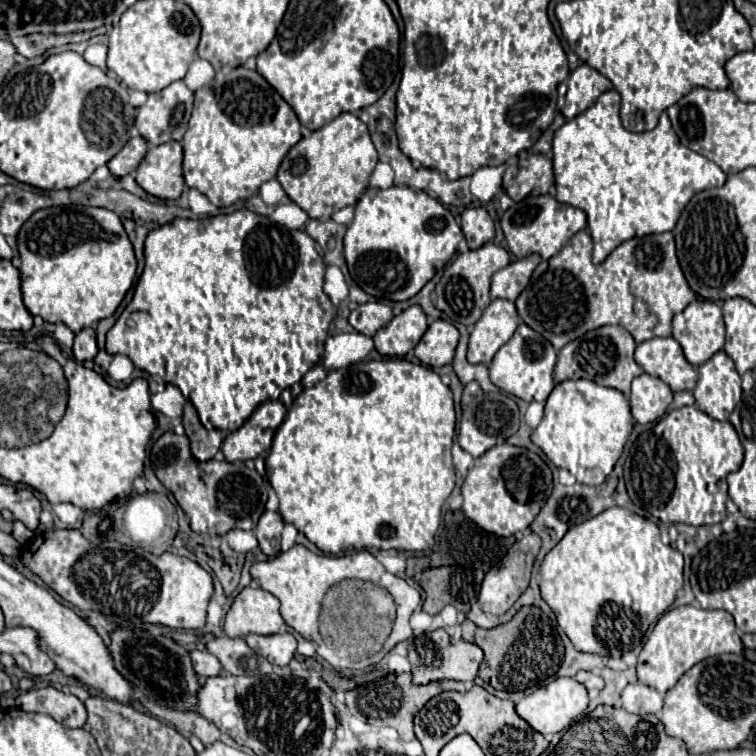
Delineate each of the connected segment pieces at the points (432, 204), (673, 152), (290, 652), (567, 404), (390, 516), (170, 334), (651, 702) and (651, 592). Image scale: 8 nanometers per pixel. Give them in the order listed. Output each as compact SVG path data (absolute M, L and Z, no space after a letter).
M390 186L386 190L368 188L356 202L354 220L348 224L343 239L343 254L350 276L364 292L382 302L402 302L416 296L422 286L450 262L462 238L462 230L452 212L436 198L430 198L426 192L408 186Z
M608 90L580 116L560 126L552 144L556 200L586 212L588 230L594 240L594 264L602 264L616 246L630 238L674 230L684 206L696 192L716 188L726 182L726 174L712 160L680 144L666 112L660 116L660 122L654 130L640 134L628 132L622 126L618 112L620 94L616 90Z
M272 634L272 636L246 636L246 644L264 656L274 666L288 666L296 654L296 638L292 634Z
M564 380L548 396L544 418L532 432L532 442L558 466L570 470L578 482L598 486L612 472L632 432L628 400L616 388L592 384L592 380Z
M389 357L381 360L368 360L358 362L348 368L330 372L322 382L316 386L304 390L300 396L294 398L292 408L288 410L284 422L276 430L272 438L272 446L266 456L266 474L268 480L278 496L278 512L284 522L296 526L298 532L302 532L312 544L316 544L326 554L346 554L348 550L368 550L368 548L380 548L380 550L430 550L434 546L434 534L440 526L440 510L450 492L456 484L456 474L452 466L452 454L450 448L454 444L456 428L456 414L454 410L453 394L448 386L442 384L440 376L424 366L412 364L404 358Z
M248 208L236 210L232 214L220 214L206 220L176 218L148 234L144 244L144 256L146 256L146 266L134 288L134 298L124 308L116 324L110 328L106 336L106 352L124 354L134 362L136 368L148 372L150 376L158 376L164 382L176 384L184 394L184 398L194 404L200 422L208 430L216 428L216 430L226 430L228 434L236 432L236 428L240 428L244 420L248 420L248 416L256 410L258 404L262 404L264 400L276 400L284 388L290 388L292 384L300 382L302 376L320 362L320 356L324 354L324 342L328 338L328 326L336 316L336 306L322 290L324 268L326 268L324 260L316 248L316 242L304 230L288 230L284 226L274 224L268 216L260 216Z
M636 682L636 684L628 684L622 692L622 702L624 708L630 714L638 714L638 716L646 716L646 714L656 714L662 708L662 694L658 694L654 688Z
M608 508L600 516L572 528L572 532L548 552L540 566L540 592L576 650L620 658L624 652L640 646L648 626L674 604L678 590L684 586L683 569L682 554L660 542L660 530L654 522L628 508Z

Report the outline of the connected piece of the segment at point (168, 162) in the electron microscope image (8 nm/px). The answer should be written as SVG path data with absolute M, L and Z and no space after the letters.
M168 142L150 148L134 172L134 180L156 198L180 198L184 188L180 142Z

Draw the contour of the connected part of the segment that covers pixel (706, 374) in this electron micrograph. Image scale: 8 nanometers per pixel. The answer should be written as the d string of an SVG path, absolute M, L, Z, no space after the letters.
M720 350L698 368L698 382L694 388L696 404L714 420L728 420L742 396L740 374L730 356Z

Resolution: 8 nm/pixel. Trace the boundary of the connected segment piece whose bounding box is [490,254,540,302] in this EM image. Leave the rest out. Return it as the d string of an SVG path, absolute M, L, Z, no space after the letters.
M532 254L522 260L510 262L506 268L498 270L492 276L492 298L504 298L504 300L516 300L518 294L526 288L534 268L540 264L540 256Z

